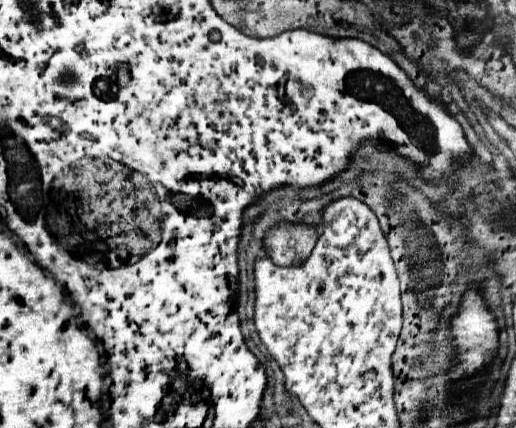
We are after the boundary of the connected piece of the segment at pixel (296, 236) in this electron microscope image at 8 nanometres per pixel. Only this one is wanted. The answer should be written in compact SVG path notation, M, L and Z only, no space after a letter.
M279 219L265 233L263 249L275 265L293 267L307 261L317 239L319 239L319 231L315 225L289 223L285 219Z

